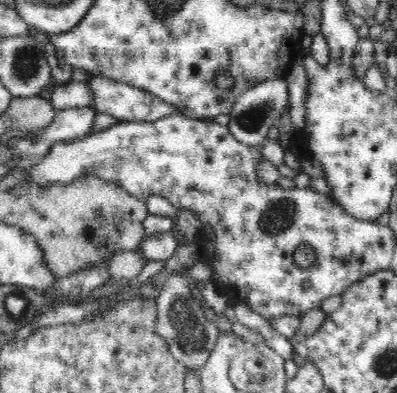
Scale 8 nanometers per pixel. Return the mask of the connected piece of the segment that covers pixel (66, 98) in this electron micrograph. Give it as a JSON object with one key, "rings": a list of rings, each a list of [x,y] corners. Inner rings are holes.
{"rings":[[[72,80],[51,89],[47,96],[52,107],[56,109],[56,113],[70,108],[90,107],[94,100],[88,82],[73,82]]]}

